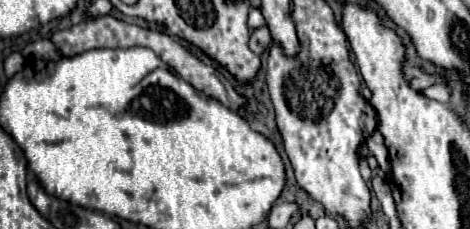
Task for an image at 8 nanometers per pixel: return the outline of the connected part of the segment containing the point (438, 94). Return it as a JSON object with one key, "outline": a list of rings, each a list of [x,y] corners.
{"outline":[[[438,84],[421,90],[420,93],[424,94],[430,99],[434,99],[439,102],[447,102],[451,95],[451,89],[448,86]]]}

